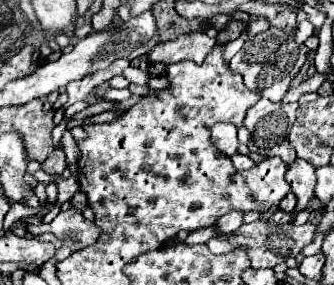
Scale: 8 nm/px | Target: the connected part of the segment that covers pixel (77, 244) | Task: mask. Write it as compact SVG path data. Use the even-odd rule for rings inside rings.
M70 207L68 211L60 211L50 223L42 223L42 225L26 225L26 231L32 235L40 235L40 233L52 233L56 235L62 245L66 245L70 251L80 251L92 243L96 243L100 229L84 219L84 215Z

